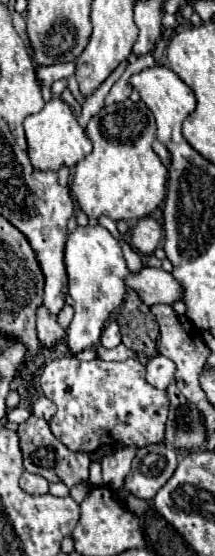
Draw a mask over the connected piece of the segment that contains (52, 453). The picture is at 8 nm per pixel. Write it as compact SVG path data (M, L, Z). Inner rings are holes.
M30 415L20 427L18 427L18 437L20 437L20 451L24 457L24 469L36 475L42 475L48 483L66 483L68 487L78 485L78 483L86 483L88 481L88 465L90 465L90 455L88 453L72 453L66 445L58 443L58 439L54 439L48 421L40 419L36 415Z

